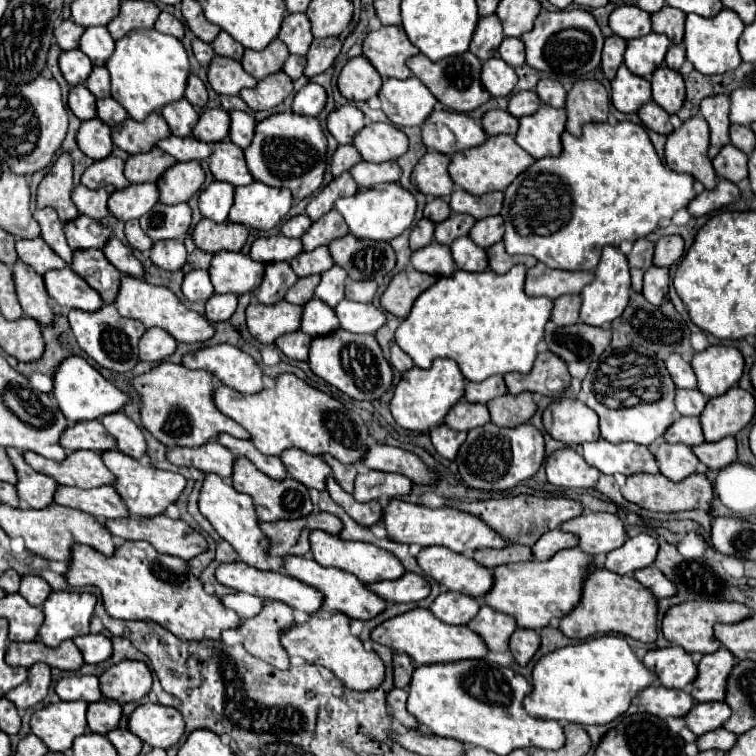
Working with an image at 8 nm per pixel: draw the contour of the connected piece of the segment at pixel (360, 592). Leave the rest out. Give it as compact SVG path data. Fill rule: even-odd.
M287 555L287 557L283 557L283 567L285 567L285 571L291 577L295 577L295 579L311 585L311 587L315 587L323 595L321 611L325 611L325 613L341 611L347 617L355 617L355 619L365 621L365 619L371 619L371 617L379 615L387 607L387 603L381 597L377 597L373 591L369 591L367 585L361 583L355 575L351 575L351 573L347 573L343 569L335 569L335 567L333 569L321 567L309 555L303 555L303 557L299 557L299 555Z

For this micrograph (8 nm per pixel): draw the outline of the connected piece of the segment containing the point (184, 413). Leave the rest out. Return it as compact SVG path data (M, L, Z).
M159 363L151 371L133 377L131 387L141 397L141 423L143 427L167 447L197 447L217 437L219 433L229 433L239 439L249 439L249 433L223 415L213 403L213 377L207 371L193 371L185 365Z

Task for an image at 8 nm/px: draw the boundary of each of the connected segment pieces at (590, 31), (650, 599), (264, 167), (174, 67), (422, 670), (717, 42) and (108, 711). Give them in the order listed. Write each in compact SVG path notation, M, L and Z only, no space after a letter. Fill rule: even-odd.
M585 9L573 11L541 11L535 27L523 35L527 65L537 71L545 71L557 77L569 77L573 81L583 75L595 71L601 65L601 49L603 49L603 33L595 21L595 17Z
M591 567L583 579L581 601L559 621L559 631L571 639L585 639L595 633L621 633L653 643L657 639L657 599L631 575L615 575L605 567Z
M277 113L257 123L253 143L245 149L245 159L257 181L279 189L285 187L297 201L307 199L323 185L323 173L327 167L327 137L315 117Z
M139 29L121 37L105 67L111 73L111 97L119 101L135 121L143 121L147 115L161 111L167 103L183 99L191 75L183 43L155 29Z
M485 659L431 663L415 667L409 683L407 711L433 735L485 747L497 755L507 755L513 749L529 745L541 749L563 747L565 735L557 721L529 717L523 709L521 701L529 691L531 685L523 675Z
M723 9L719 15L709 17L709 19L689 13L687 23L685 23L685 39L683 39L683 45L687 49L687 59L703 75L721 75L721 73L733 71L743 61L737 49L737 41L743 31L745 31L745 25L741 23L739 15L735 15L735 11Z
M103 699L97 703L89 703L87 709L87 725L93 733L107 735L109 731L117 729L121 721L121 705L111 699Z

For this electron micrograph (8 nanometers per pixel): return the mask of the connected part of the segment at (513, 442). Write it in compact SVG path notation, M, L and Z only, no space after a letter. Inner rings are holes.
M485 423L469 431L467 441L461 445L457 455L457 465L463 481L481 491L507 491L519 481L525 481L537 473L545 459L543 433L531 423L517 425L513 429L503 429L493 423Z

